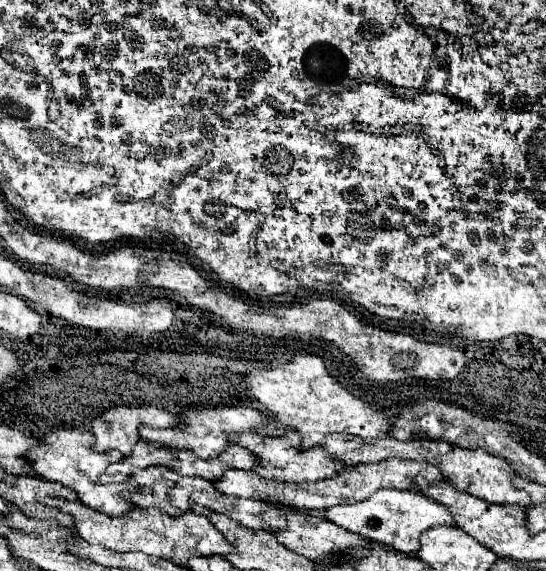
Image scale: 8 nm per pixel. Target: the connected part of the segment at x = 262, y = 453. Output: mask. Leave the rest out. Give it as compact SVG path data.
M283 430L281 434L271 434L271 436L243 432L237 444L247 448L253 456L259 458L259 464L257 468L253 468L253 472L257 472L261 478L267 478L267 480L277 480L277 482L307 482L307 480L319 480L319 478L323 480L327 476L333 476L345 470L341 462L329 458L323 450L303 448L301 438L299 434L295 434L295 430Z

